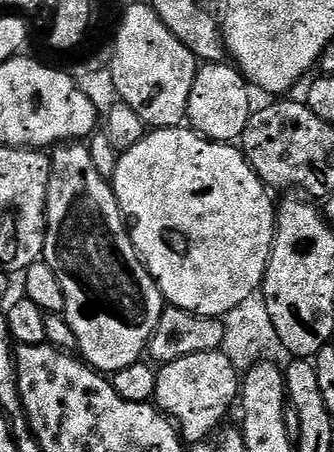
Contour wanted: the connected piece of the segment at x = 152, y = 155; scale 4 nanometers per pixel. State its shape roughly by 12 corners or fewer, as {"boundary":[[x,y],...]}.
{"boundary":[[151,129],[114,195],[169,305],[259,293],[276,202],[237,145]]}

